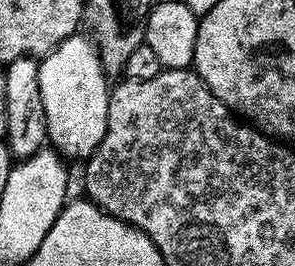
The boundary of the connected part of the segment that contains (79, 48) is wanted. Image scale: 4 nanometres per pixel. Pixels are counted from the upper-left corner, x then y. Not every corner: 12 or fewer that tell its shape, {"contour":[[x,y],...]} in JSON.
{"contour":[[71,34],[43,55],[48,142],[86,160],[102,144],[110,78]]}

